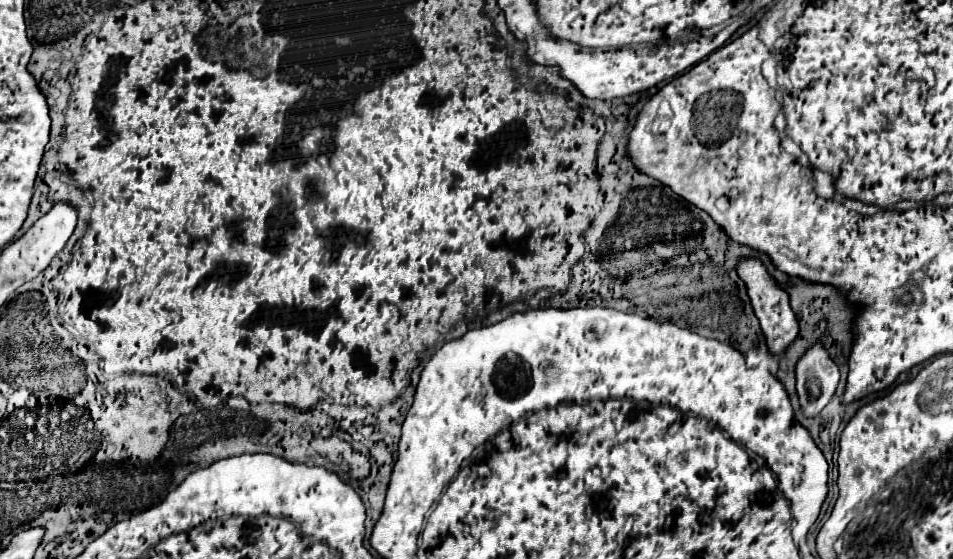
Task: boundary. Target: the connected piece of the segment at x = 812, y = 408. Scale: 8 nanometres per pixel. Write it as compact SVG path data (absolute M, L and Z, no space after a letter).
M816 340L804 350L796 364L796 390L806 416L820 414L832 398L838 380L838 366L832 362L824 342Z

